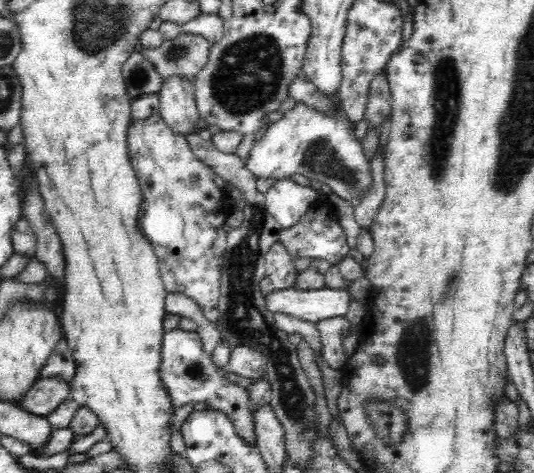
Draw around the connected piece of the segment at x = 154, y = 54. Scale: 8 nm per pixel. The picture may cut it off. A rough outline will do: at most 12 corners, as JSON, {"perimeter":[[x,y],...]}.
{"perimeter":[[181,33],[141,49],[164,82],[194,82],[207,63],[205,38]]}

